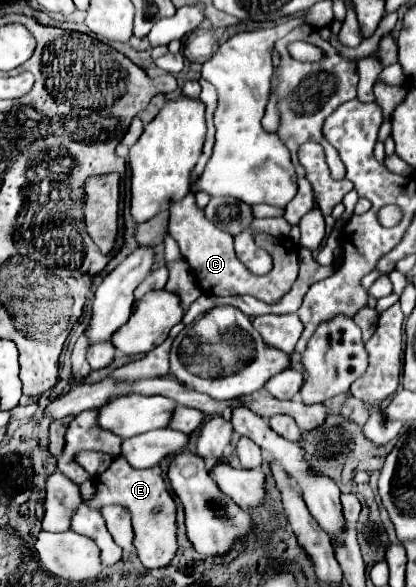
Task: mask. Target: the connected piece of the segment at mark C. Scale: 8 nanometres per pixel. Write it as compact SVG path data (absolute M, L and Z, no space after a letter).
M188 193L180 203L170 207L170 223L168 233L178 241L180 253L188 261L198 287L204 293L212 295L252 295L268 305L278 303L294 285L298 277L298 245L290 237L272 237L268 233L256 233L254 241L258 247L268 251L274 259L274 269L268 275L256 277L252 275L234 253L234 237L226 231L220 231L214 223L204 217L204 211L196 207L194 193Z

